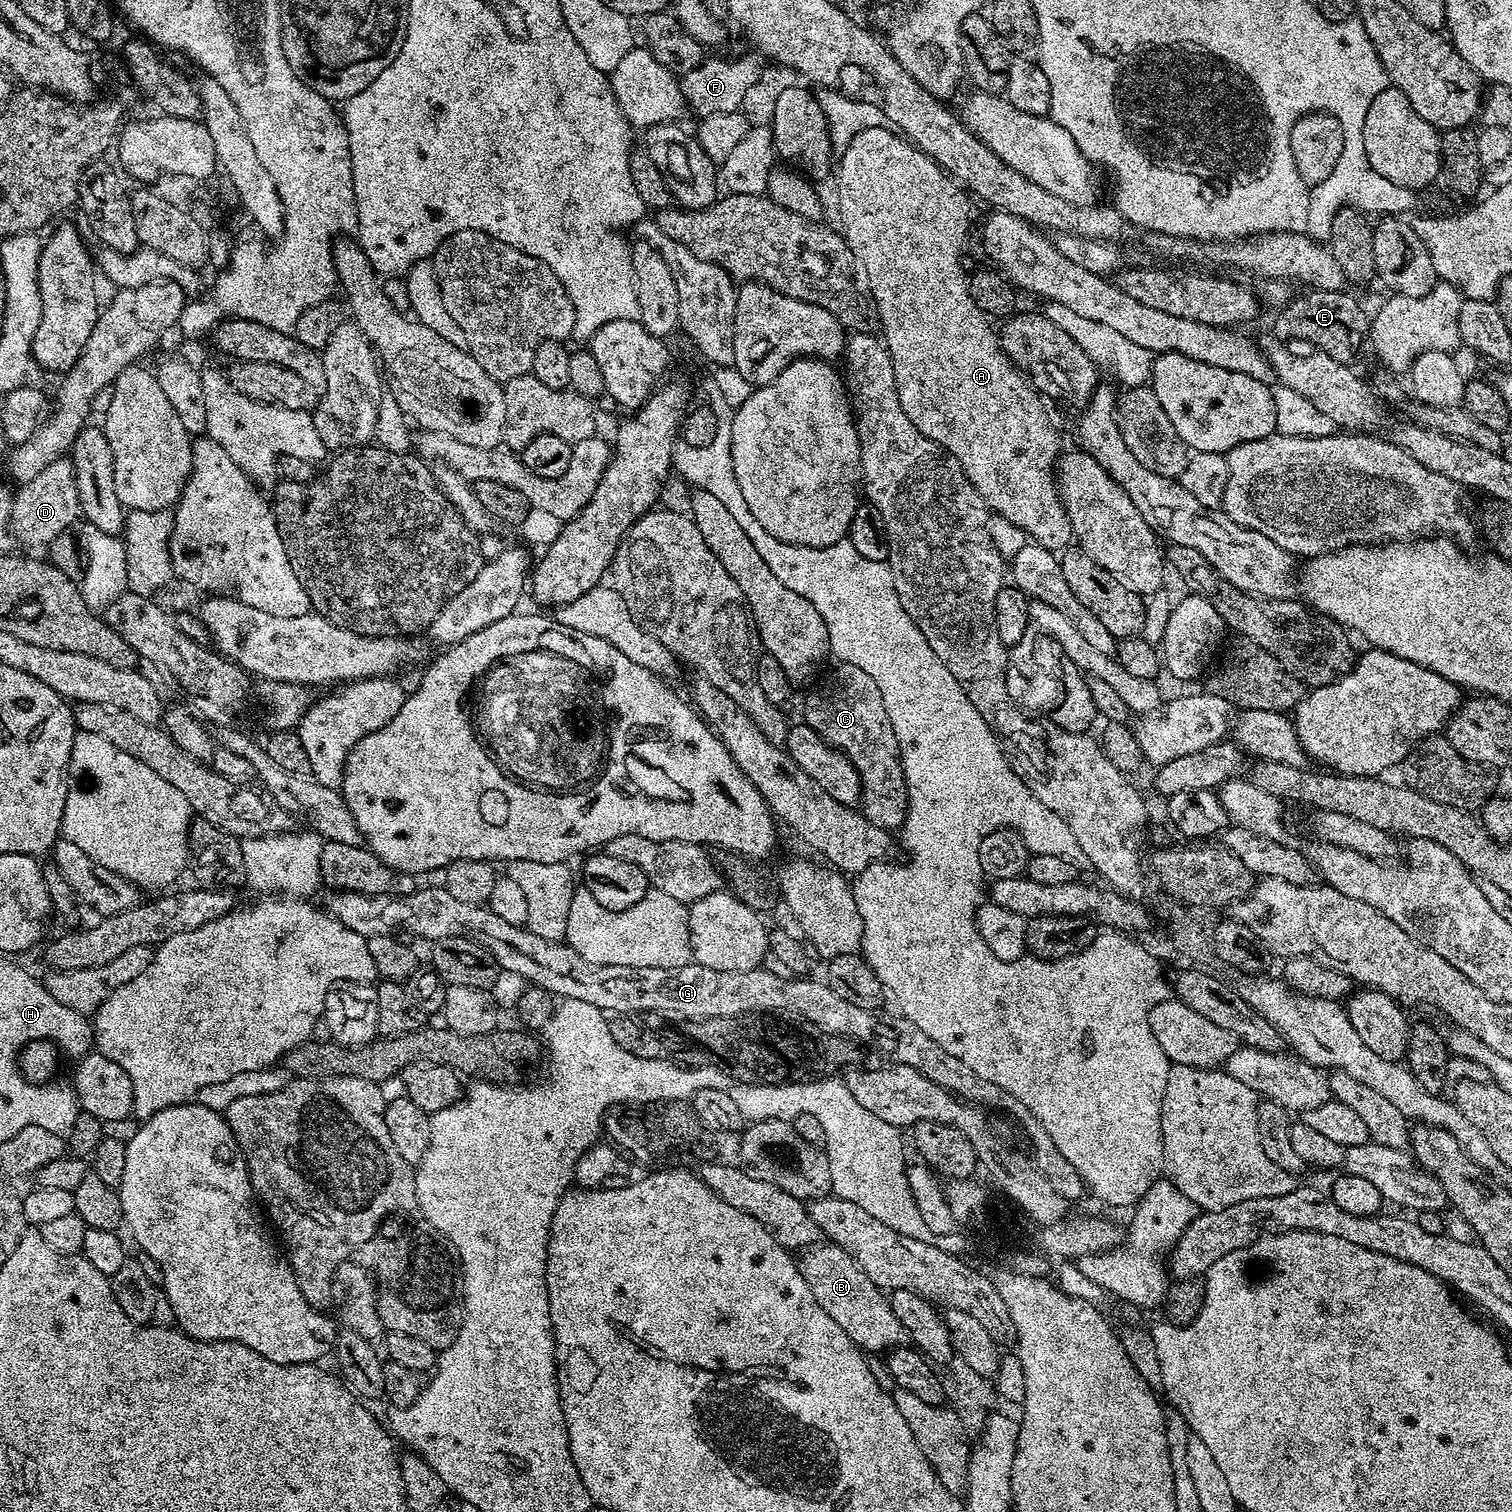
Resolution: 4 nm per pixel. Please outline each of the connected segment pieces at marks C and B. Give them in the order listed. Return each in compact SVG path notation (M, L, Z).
M837 663L835 667L832 677L805 698L803 723L854 762L860 775L859 807L864 817L879 828L899 830L908 813L908 787L900 764L900 744L888 721L878 682L858 666Z
M817 1242L799 1257L798 1263L800 1273L806 1278L810 1290L818 1304L822 1306L822 1310L826 1310L826 1314L830 1314L830 1318L834 1318L834 1322L838 1322L838 1326L842 1326L842 1330L846 1330L849 1338L865 1353L880 1354L885 1350L901 1347L905 1343L904 1327L898 1320L898 1314L894 1314L891 1299L886 1295L885 1289L870 1282L870 1278L866 1278L866 1274L856 1265L854 1258L850 1258L850 1254L843 1252L837 1244Z

